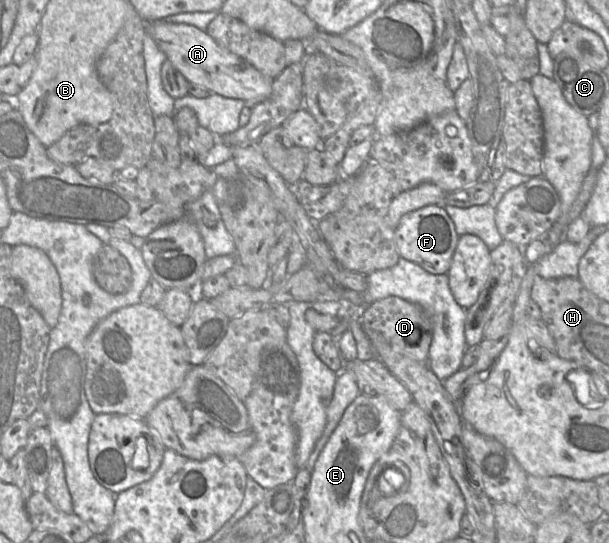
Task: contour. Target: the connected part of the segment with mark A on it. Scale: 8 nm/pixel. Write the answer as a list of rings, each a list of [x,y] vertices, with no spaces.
[[[160,20],[148,22],[148,34],[190,84],[197,84],[222,96],[242,99],[250,108],[269,98],[272,93],[274,79],[263,75],[243,58],[221,47],[206,30],[189,24]]]

